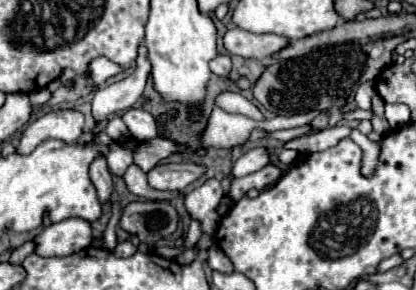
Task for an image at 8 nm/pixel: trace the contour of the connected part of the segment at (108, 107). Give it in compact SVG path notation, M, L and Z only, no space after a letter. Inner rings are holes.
M141 44L135 72L129 78L117 82L113 86L99 88L95 92L93 102L91 102L93 104L91 112L93 112L95 122L109 120L111 116L115 116L119 112L125 112L125 110L133 108L143 94L147 76L149 76L149 60L147 60L147 54L145 54L145 46Z

